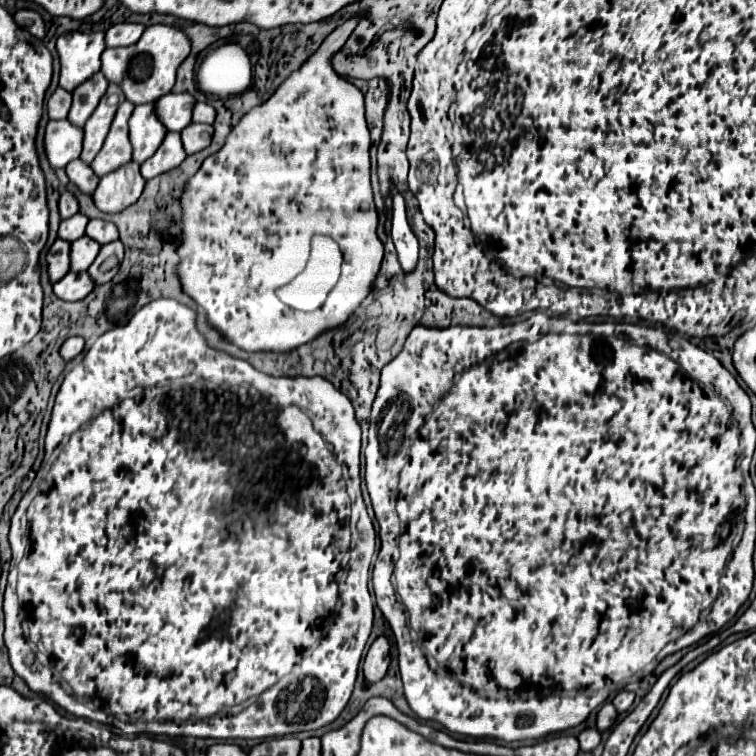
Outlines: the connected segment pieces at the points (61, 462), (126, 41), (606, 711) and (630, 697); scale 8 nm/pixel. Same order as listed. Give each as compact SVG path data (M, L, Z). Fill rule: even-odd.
M162 298L162 300L154 300L150 304L146 304L144 308L140 308L124 326L116 326L108 332L104 332L94 344L92 348L84 354L82 362L76 364L66 376L64 382L56 394L56 402L52 408L52 416L50 416L50 424L48 424L48 432L45 437L45 458L51 460L50 470L46 472L46 476L40 482L33 482L29 491L22 497L15 513L11 518L8 540L12 546L12 562L10 562L10 571L7 578L7 585L4 593L4 644L8 648L8 656L10 656L10 664L14 668L14 672L28 684L30 690L44 694L46 698L50 698L54 704L62 706L66 712L74 714L74 716L82 716L100 724L110 724L120 728L122 734L153 734L154 736L194 736L194 738L215 738L224 739L244 739L244 740L262 740L269 739L272 736L286 736L286 734L296 734L296 732L304 732L304 730L318 730L330 722L334 722L340 712L344 710L352 688L354 688L354 680L356 680L356 672L358 672L358 664L360 664L360 656L362 650L366 646L366 640L370 636L372 630L372 618L374 618L374 606L372 606L372 598L368 592L368 581L370 578L370 565L373 561L376 551L377 534L373 526L373 521L366 512L366 505L360 492L360 454L361 454L361 426L358 420L354 418L354 408L352 402L348 400L346 394L342 394L338 388L334 388L332 382L328 382L322 376L304 377L298 376L294 378L274 378L274 376L266 376L258 370L254 370L246 360L238 360L232 358L224 352L212 350L204 338L198 334L196 330L196 312L190 310L188 306ZM342 568L342 604L340 604L340 586L338 586L338 572ZM20 614L28 620L28 640L36 646L38 652L42 652L48 658L48 664L42 664L38 660L34 660L32 664L26 662L26 658L32 654L32 648L24 636L22 630L22 620Z
M122 22L122 24L114 24L112 28L106 30L106 46L132 46L134 42L138 42L138 38L142 36L144 24L132 24L132 22Z
M608 702L608 704L604 704L604 706L600 708L600 712L598 712L598 718L596 718L596 728L598 728L600 732L608 730L608 728L614 724L616 716L618 716L618 712L614 710L614 706L612 706L610 702Z
M628 690L618 692L618 694L614 696L614 700L612 700L612 704L616 706L618 712L626 712L626 710L632 706L632 702L634 702L634 692L628 692Z

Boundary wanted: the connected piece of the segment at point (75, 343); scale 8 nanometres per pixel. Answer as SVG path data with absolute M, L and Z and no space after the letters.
M72 336L72 338L68 338L68 340L60 346L60 356L62 356L64 360L72 360L74 356L78 356L78 354L82 352L82 348L84 348L84 340L82 340L80 336Z

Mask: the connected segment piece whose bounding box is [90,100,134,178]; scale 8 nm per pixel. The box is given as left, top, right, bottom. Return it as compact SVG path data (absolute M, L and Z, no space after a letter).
M126 100L118 106L118 112L116 112L112 126L110 126L110 132L104 140L104 146L96 154L94 162L90 164L98 178L102 178L102 176L106 176L106 174L110 174L130 162L132 146L128 140L128 118L130 118L132 110L134 110L134 104L126 102Z

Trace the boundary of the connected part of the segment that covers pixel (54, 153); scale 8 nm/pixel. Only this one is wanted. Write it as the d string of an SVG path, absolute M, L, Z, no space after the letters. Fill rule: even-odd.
M50 120L44 134L44 150L54 170L64 168L70 160L76 160L82 150L82 128L72 126L68 120Z

